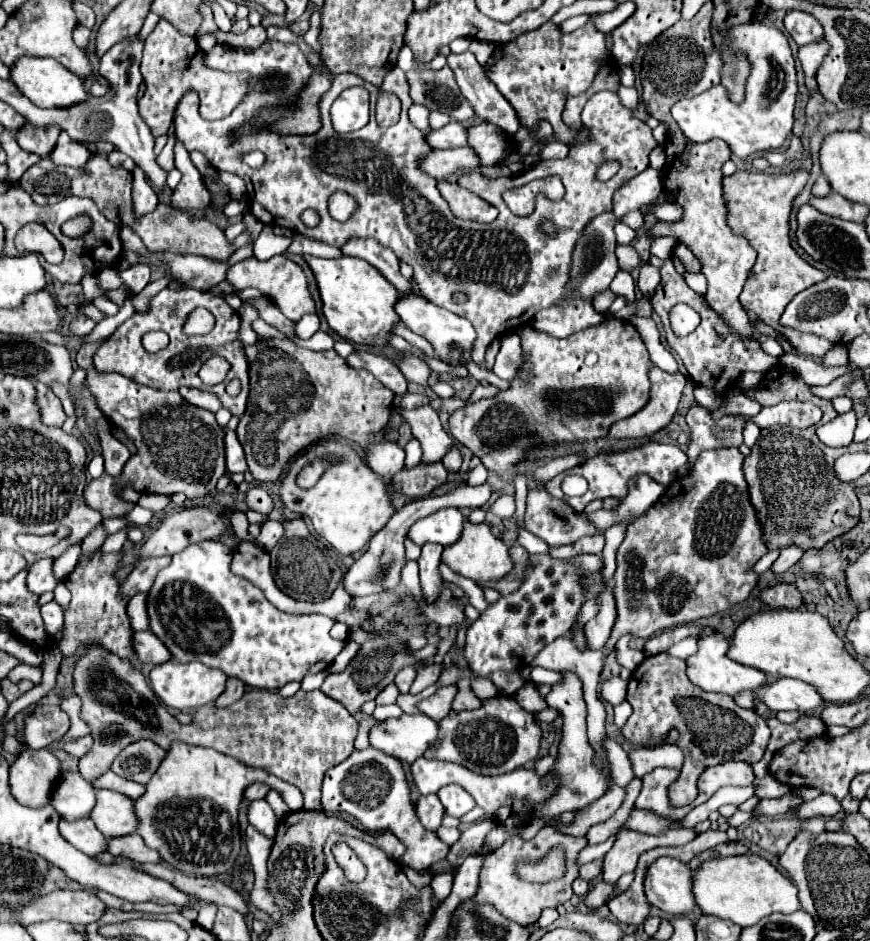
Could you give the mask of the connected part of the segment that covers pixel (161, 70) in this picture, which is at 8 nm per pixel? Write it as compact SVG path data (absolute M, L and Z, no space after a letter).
M160 19L154 31L146 37L144 45L144 57L142 57L142 75L146 91L140 105L140 115L146 121L146 125L152 129L152 135L164 135L168 133L174 109L180 103L182 95L188 91L196 91L202 105L202 117L208 117L210 121L226 117L250 91L250 73L224 73L214 71L204 63L204 51L198 47L196 39L188 39L180 35L166 19Z

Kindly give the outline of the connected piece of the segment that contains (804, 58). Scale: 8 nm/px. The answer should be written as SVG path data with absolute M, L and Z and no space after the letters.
M824 38L820 43L810 43L806 47L802 47L798 51L798 57L802 61L802 69L806 73L806 77L814 77L814 73L818 71L820 63L822 63L822 57L828 53L830 45Z

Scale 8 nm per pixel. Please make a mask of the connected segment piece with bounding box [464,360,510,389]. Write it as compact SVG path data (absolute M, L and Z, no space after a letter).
M472 360L466 361L464 366L468 369L469 375L479 382L486 380L488 383L496 385L498 389L508 389L508 387L510 387L510 383L508 383L508 381L504 381L504 379L496 377L492 371L480 368L479 365L474 363Z

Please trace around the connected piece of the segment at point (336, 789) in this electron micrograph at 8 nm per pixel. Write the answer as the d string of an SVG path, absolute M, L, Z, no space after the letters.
M366 747L362 751L354 749L346 761L326 771L322 785L322 809L326 813L348 813L356 817L366 831L392 831L406 847L398 863L412 867L414 871L430 867L432 863L444 859L450 851L450 847L442 843L436 833L424 829L418 821L402 763L374 747Z

